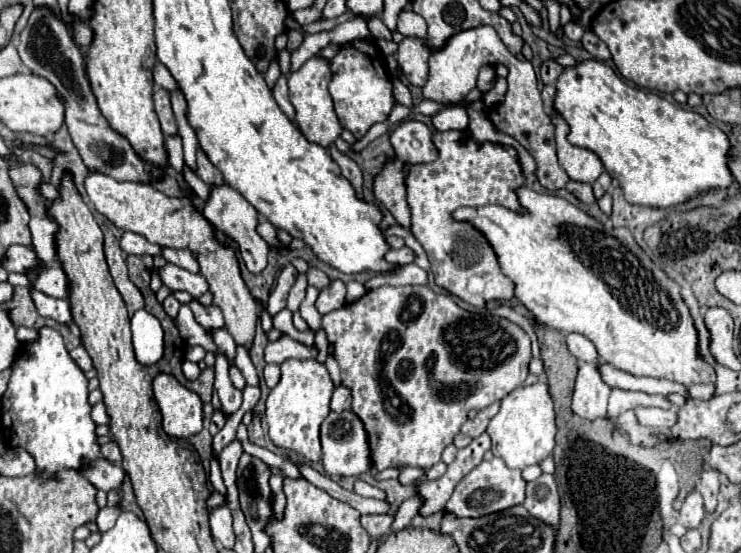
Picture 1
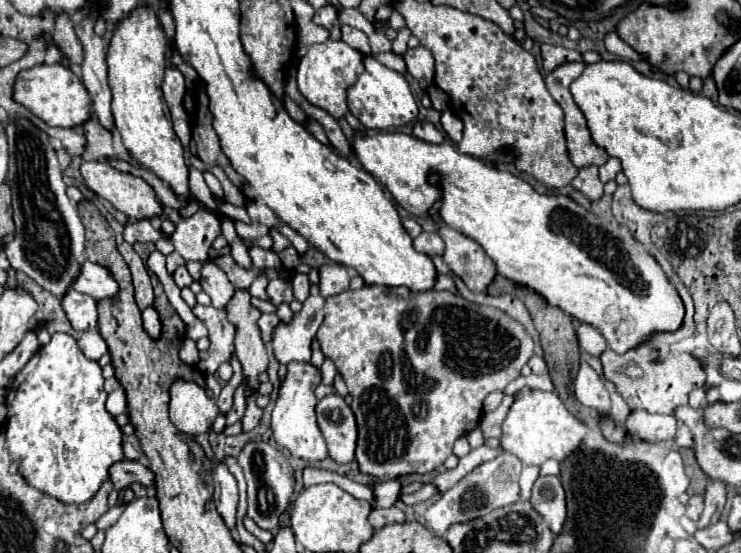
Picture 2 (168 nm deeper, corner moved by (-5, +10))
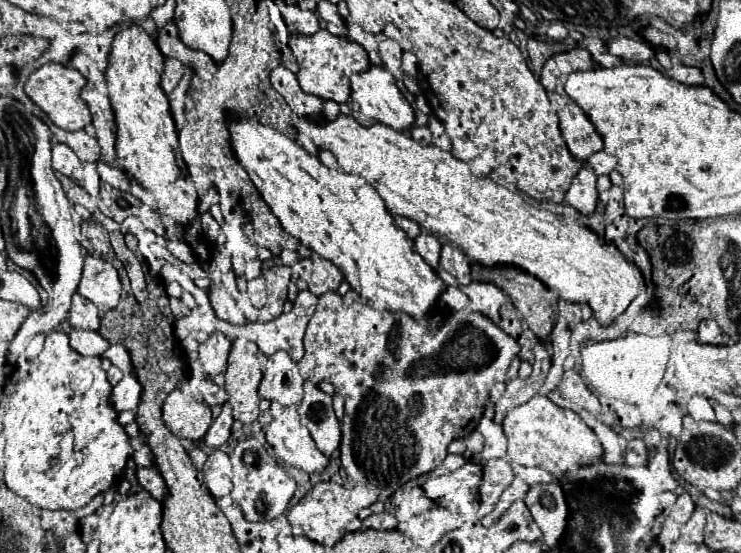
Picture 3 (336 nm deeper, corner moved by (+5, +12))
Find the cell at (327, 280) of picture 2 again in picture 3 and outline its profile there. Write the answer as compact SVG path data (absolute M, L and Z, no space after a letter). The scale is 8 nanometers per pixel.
M316 252L296 260L292 264L292 272L298 274L308 284L308 290L316 296L322 296L324 292L336 290L344 278L342 272L330 260L322 258Z

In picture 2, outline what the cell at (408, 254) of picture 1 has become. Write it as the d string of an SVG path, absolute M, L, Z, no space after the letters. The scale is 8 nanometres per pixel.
M422 232L422 234L420 234L418 238L414 238L412 242L414 242L414 248L416 248L418 252L428 254L428 256L432 256L432 254L442 254L442 250L444 250L444 242L442 242L442 238L440 238L436 232Z

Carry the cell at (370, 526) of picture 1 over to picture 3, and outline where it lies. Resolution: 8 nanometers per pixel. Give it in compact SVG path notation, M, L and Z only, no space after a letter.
M388 510L380 514L370 514L366 520L362 520L364 528L378 528L378 530L390 530L390 528L396 528L396 524L398 524L396 516Z

